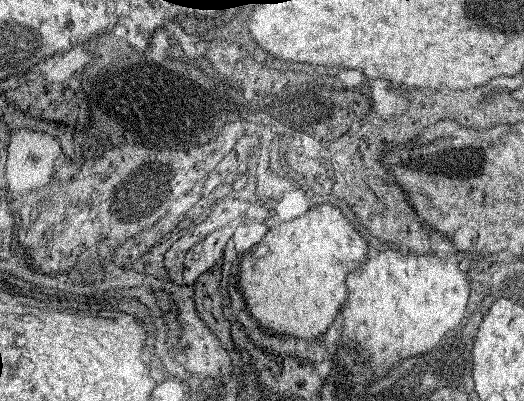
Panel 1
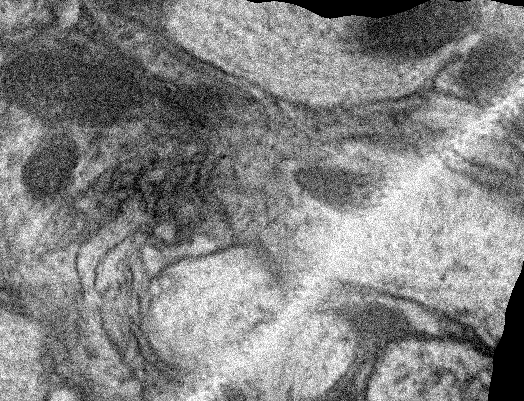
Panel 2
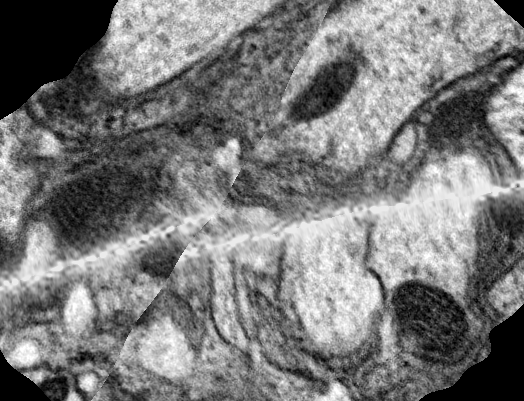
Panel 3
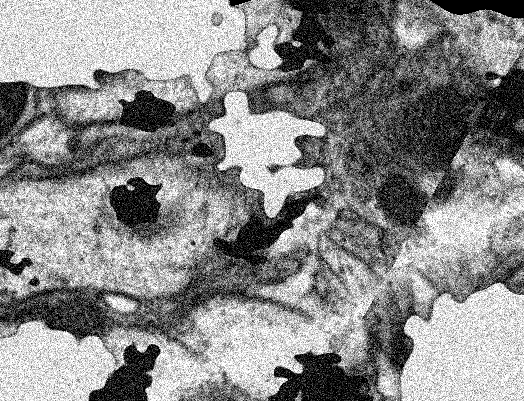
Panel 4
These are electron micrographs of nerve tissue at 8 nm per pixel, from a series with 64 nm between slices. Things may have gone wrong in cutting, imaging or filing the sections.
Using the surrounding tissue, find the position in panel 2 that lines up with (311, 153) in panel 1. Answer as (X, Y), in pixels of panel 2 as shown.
(254, 184)

